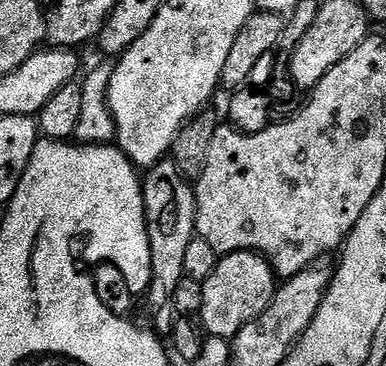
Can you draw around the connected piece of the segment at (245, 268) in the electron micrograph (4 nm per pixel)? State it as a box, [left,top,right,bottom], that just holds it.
[199,251,278,341]

